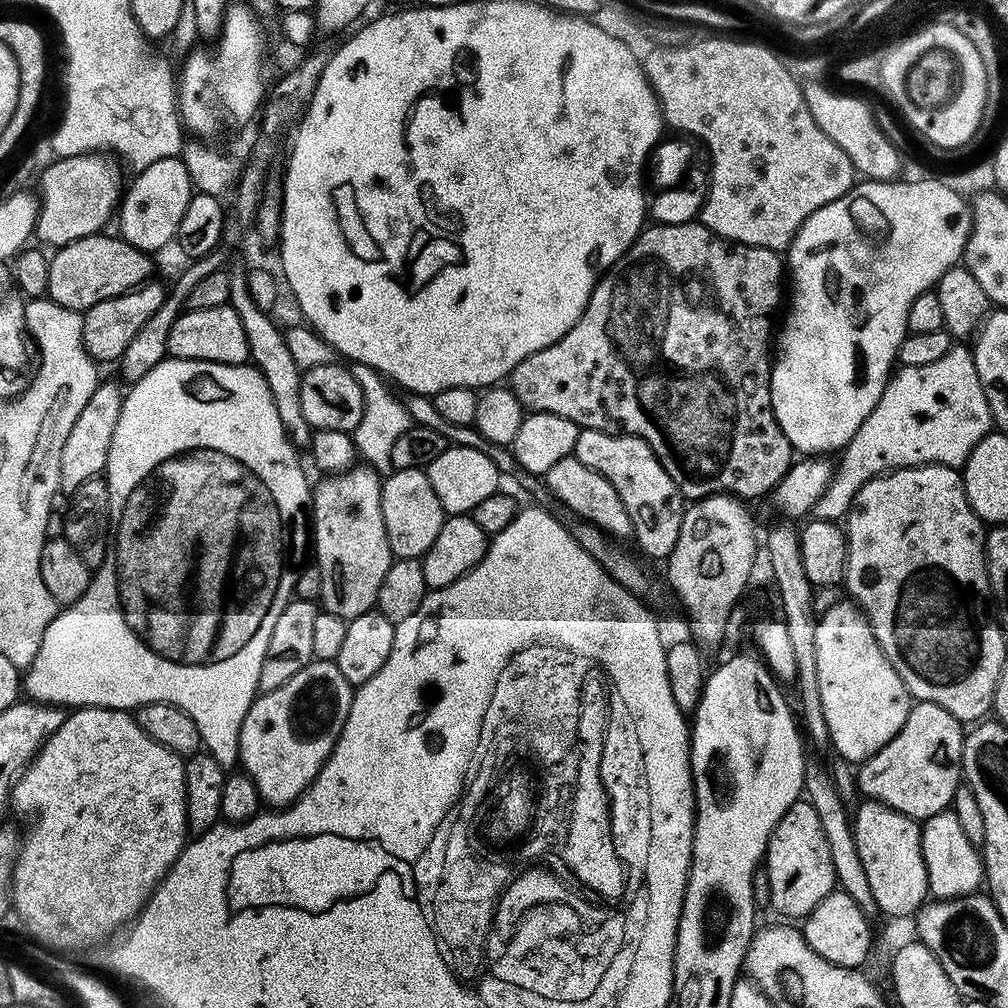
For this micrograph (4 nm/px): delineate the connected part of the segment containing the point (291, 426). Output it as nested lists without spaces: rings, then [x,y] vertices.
[[[233,271],[230,275],[230,298],[228,304],[242,318],[242,326],[246,330],[250,360],[266,378],[266,386],[270,386],[270,394],[274,398],[274,406],[278,406],[278,418],[282,418],[282,426],[288,437],[297,446],[307,445],[311,441],[313,429],[308,427],[306,414],[302,414],[302,369],[291,353],[285,333],[276,326],[269,313],[254,306],[254,298],[250,298],[248,277],[243,271]]]

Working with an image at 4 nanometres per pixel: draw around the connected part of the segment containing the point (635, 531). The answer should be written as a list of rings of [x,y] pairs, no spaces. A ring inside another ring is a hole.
[[[582,428],[574,455],[578,462],[582,462],[582,466],[590,466],[590,470],[602,474],[602,478],[606,478],[606,482],[618,490],[618,498],[622,498],[622,506],[626,506],[626,514],[630,514],[632,519],[632,536],[640,543],[641,550],[660,562],[667,561],[674,550],[674,542],[678,542],[678,530],[682,526],[686,501],[678,486],[674,486],[674,478],[666,474],[662,462],[658,462],[648,443],[637,436],[615,436],[612,432]]]

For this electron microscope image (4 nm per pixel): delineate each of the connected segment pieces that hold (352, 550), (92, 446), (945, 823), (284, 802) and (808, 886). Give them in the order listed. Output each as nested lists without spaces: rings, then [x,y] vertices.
[[[352,466],[343,472],[325,475],[324,481],[320,485],[318,483],[315,485],[310,513],[310,528],[314,533],[314,552],[316,548],[314,563],[320,567],[322,574],[320,600],[323,611],[347,621],[358,618],[358,614],[366,614],[376,608],[382,578],[386,578],[386,570],[390,570],[394,559],[390,542],[386,538],[386,526],[382,522],[381,477],[372,467],[360,467]]]
[[[115,379],[97,383],[94,394],[90,394],[90,402],[82,406],[82,414],[78,414],[78,422],[70,430],[66,438],[66,446],[62,446],[60,459],[60,492],[71,494],[76,492],[87,480],[97,479],[108,467],[108,455],[114,438],[114,428],[118,426],[118,416],[122,414],[125,389]]]
[[[945,810],[923,821],[920,829],[920,845],[922,858],[926,862],[928,891],[933,897],[950,900],[953,896],[971,896],[979,889],[976,888],[979,884],[981,887],[985,883],[981,849],[972,844],[970,838],[966,838],[955,812]]]
[[[313,659],[286,686],[257,695],[252,701],[242,722],[238,764],[253,780],[265,805],[283,810],[311,788],[342,734],[353,691],[353,685],[342,678],[336,663]]]
[[[801,798],[782,814],[778,826],[774,826],[772,837],[762,865],[763,875],[768,875],[766,887],[770,890],[770,905],[784,916],[807,918],[837,887],[834,862],[831,861],[829,843],[822,830],[821,819],[814,806]]]

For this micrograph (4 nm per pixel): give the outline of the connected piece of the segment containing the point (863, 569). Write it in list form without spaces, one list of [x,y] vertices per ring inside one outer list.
[[[919,464],[913,468],[896,468],[886,472],[883,476],[876,476],[854,498],[846,517],[846,535],[848,537],[848,557],[844,567],[843,587],[848,587],[851,599],[857,608],[868,619],[868,625],[874,630],[874,638],[878,646],[886,654],[890,666],[894,666],[896,673],[908,688],[908,695],[917,701],[925,700],[942,706],[954,718],[961,722],[979,722],[993,711],[992,696],[998,686],[998,674],[1002,674],[1002,662],[1006,658],[1006,642],[1002,638],[1000,624],[996,621],[994,605],[991,601],[992,591],[984,565],[984,521],[974,514],[970,502],[966,498],[964,477],[957,469],[941,464]]]

